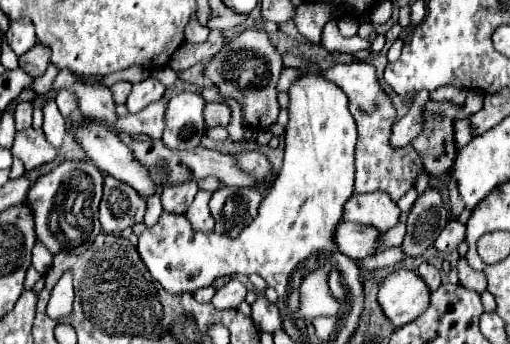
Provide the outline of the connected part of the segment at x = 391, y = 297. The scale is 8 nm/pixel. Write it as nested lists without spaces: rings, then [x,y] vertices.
[[[410,269],[390,273],[378,289],[378,303],[394,327],[414,321],[428,307],[428,297],[428,285]]]

